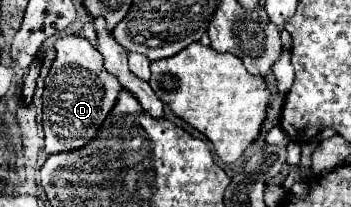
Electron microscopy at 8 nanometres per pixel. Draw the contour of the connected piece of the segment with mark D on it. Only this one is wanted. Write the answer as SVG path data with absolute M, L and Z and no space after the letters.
M81 33L55 41L55 59L45 79L43 129L45 151L59 153L83 147L99 129L121 91L119 81L103 67L99 51Z

